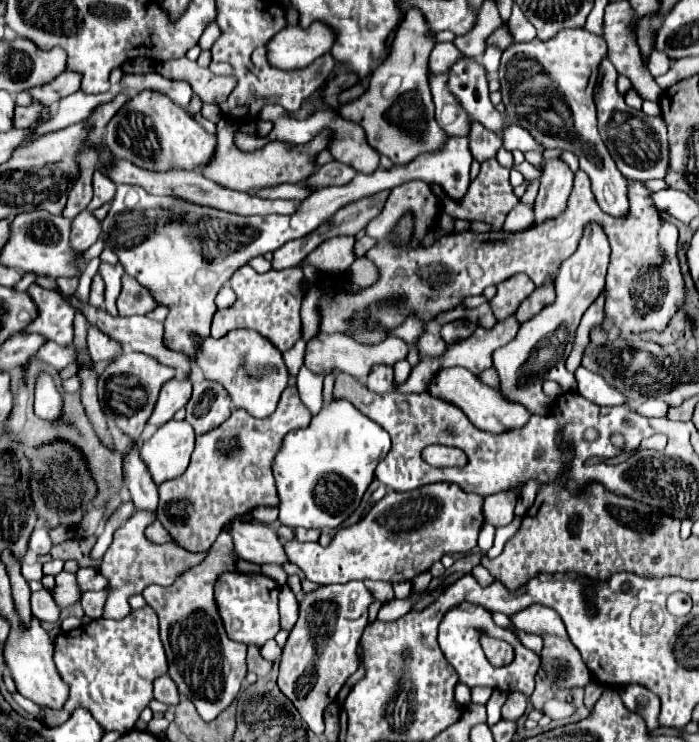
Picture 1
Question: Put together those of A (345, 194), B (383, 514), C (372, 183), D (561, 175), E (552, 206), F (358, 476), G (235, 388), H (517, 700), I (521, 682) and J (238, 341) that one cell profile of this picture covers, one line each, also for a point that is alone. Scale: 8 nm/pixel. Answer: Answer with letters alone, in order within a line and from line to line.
A C
B
D E
F
G J
H
I

